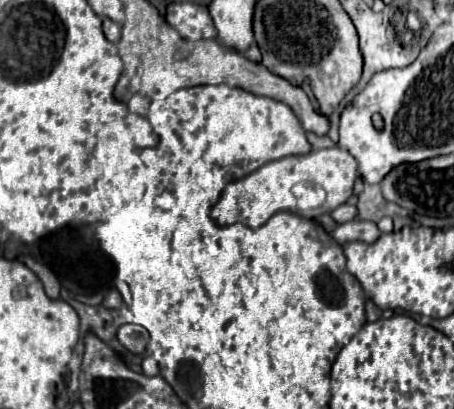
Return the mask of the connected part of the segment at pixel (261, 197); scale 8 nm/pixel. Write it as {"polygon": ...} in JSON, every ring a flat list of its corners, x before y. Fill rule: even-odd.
{"polygon":[[342,147,314,149,308,155,282,157,262,165,244,179,228,183,220,201,212,207,212,219,218,225,242,221,248,227,260,227,278,211,294,211,307,219,315,219,323,213,334,211,352,197,356,177,358,161]]}

